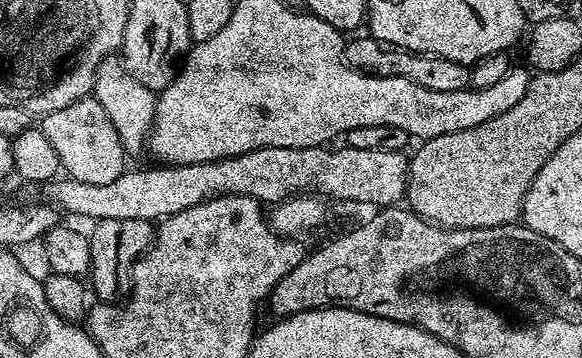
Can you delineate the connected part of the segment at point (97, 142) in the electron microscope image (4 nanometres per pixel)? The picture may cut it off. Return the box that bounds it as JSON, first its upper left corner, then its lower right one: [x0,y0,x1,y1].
[38,97,126,184]

